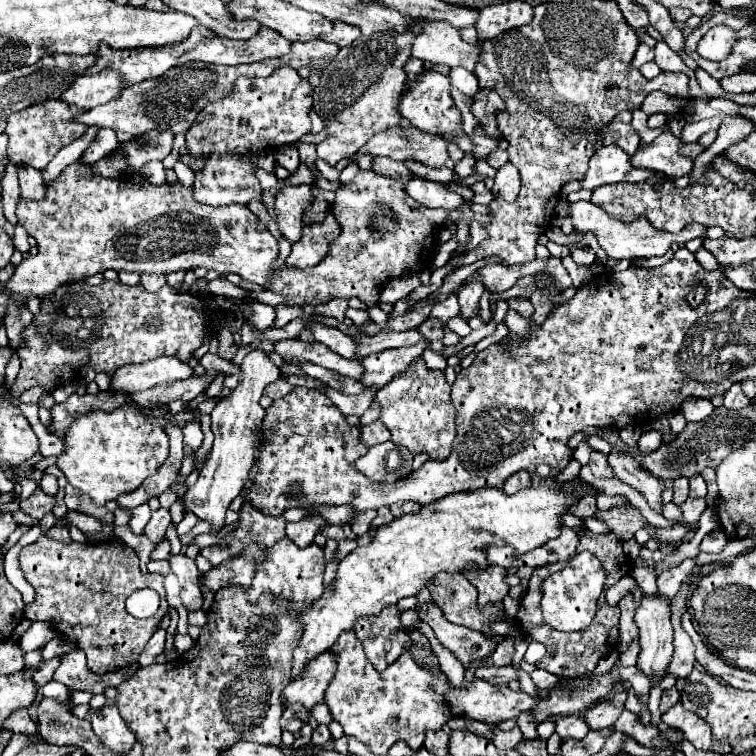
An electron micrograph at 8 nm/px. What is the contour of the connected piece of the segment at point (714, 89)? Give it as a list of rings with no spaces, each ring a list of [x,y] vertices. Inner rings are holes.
[[[696,68],[694,76],[696,76],[696,82],[698,82],[698,86],[700,86],[702,92],[706,92],[710,96],[722,96],[724,94],[722,88],[720,88],[720,84],[718,84],[718,80],[714,80],[710,74],[706,74],[706,70]]]

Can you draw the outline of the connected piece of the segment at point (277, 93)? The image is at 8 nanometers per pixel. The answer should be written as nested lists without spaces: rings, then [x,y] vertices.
[[[290,66],[274,70],[268,78],[238,78],[231,95],[206,106],[198,114],[194,126],[186,132],[188,156],[204,160],[204,168],[196,172],[194,198],[208,206],[246,206],[250,200],[262,202],[256,164],[250,156],[264,152],[268,146],[270,150],[276,150],[294,144],[306,136],[310,132],[310,108],[310,82],[300,78]]]

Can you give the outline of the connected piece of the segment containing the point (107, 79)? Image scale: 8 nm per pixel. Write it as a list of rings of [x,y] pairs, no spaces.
[[[102,70],[102,74],[78,76],[76,82],[72,82],[70,88],[62,92],[60,100],[90,110],[94,106],[110,102],[112,98],[118,98],[120,92],[120,76],[112,70]]]

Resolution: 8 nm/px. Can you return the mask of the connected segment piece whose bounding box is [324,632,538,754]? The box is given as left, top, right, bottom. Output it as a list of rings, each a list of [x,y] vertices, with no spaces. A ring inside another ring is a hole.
[[[344,632],[330,650],[336,656],[338,668],[326,690],[324,702],[330,708],[332,718],[342,724],[344,734],[358,738],[374,754],[386,754],[396,740],[404,740],[412,750],[418,750],[424,742],[426,730],[440,730],[448,720],[458,716],[496,724],[516,718],[520,712],[530,710],[534,702],[538,702],[522,690],[514,692],[508,686],[492,686],[480,678],[454,686],[444,674],[434,674],[432,670],[416,664],[412,658],[414,644],[410,644],[402,658],[392,662],[384,672],[370,666],[370,660],[354,632]]]

